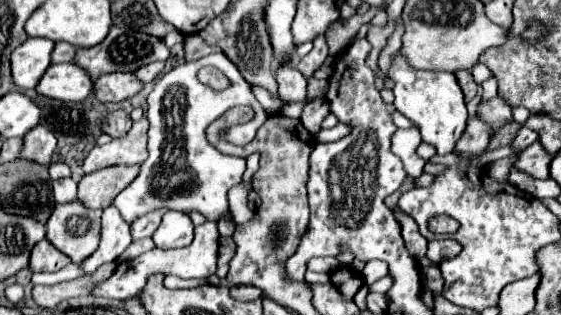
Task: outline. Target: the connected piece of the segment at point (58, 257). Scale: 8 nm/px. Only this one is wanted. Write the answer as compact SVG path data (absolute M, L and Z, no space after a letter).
M46 239L38 241L30 253L30 271L32 273L42 273L42 271L60 271L70 263L68 255L62 255L54 245L50 245Z

